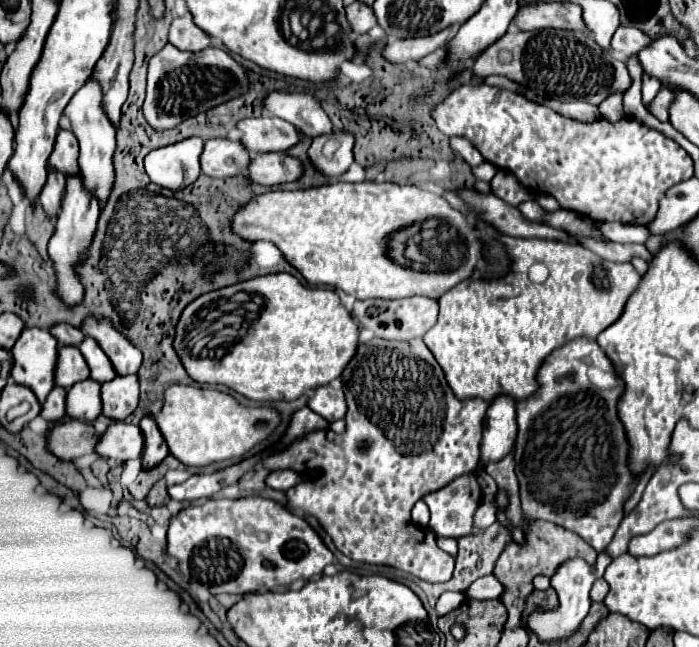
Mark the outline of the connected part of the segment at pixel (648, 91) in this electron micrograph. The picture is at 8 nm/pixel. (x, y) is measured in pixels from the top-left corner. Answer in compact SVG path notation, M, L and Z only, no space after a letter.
M642 74L642 102L652 102L652 98L656 96L656 90L660 90L660 80L652 78L650 74Z

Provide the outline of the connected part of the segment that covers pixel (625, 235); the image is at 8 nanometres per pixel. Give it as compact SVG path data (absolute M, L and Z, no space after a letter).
M602 222L596 224L596 228L614 242L640 242L644 244L644 240L650 236L646 226L624 226L624 224L616 224L616 222Z

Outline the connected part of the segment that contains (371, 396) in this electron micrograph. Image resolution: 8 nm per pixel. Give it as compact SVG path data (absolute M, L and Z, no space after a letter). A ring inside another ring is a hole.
M372 338L366 344L358 344L352 362L348 362L340 378L344 382L342 390L348 402L348 412L344 416L346 432L334 434L332 430L314 430L312 434L304 434L290 442L282 452L262 458L262 466L290 468L304 474L302 482L286 492L290 508L304 508L318 518L324 530L332 536L336 548L348 558L356 562L394 566L426 582L448 580L454 570L454 558L436 546L436 536L432 532L430 538L426 538L426 528L414 524L410 512L424 494L440 490L456 476L476 470L480 460L482 420L488 402L480 402L480 398L460 402L452 390L448 390L440 364L420 338L412 342ZM362 440L370 442L366 452L360 450ZM318 470L322 472L320 476L308 476Z

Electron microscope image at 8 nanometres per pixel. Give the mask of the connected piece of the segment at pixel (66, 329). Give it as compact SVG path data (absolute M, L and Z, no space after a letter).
M58 322L58 324L50 326L50 334L56 336L60 344L70 344L70 346L78 346L84 340L82 330L74 328L72 324L64 324L64 322Z

